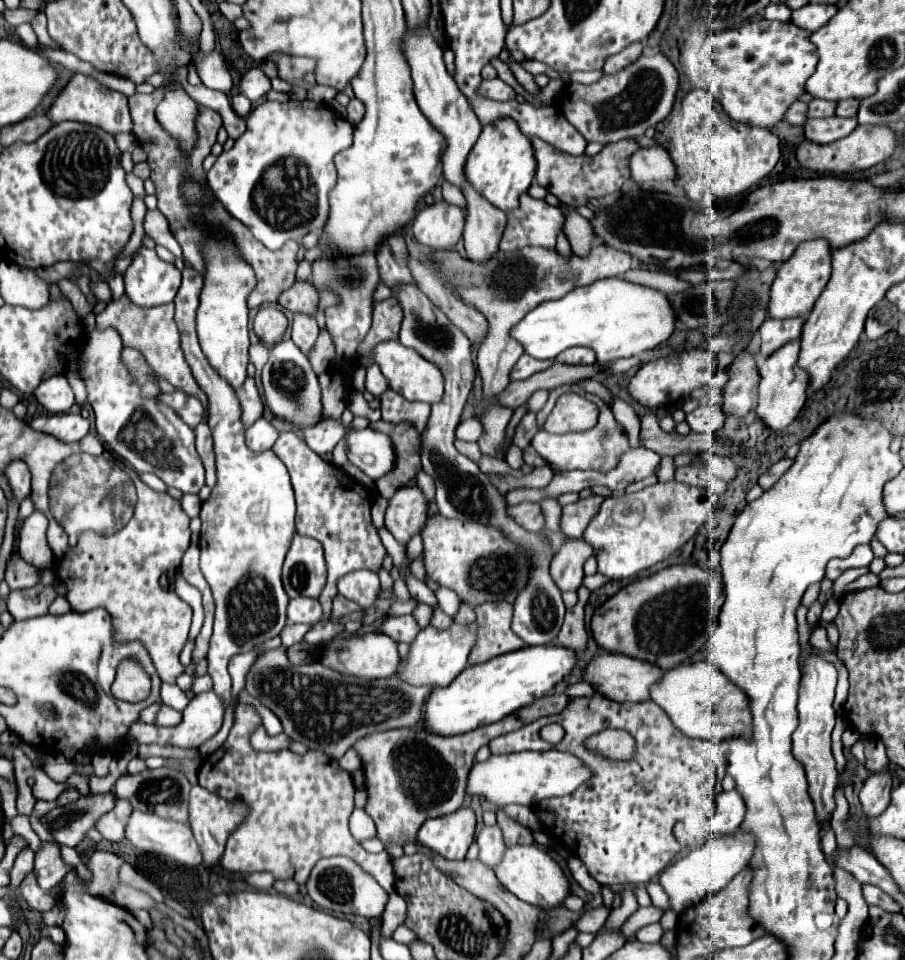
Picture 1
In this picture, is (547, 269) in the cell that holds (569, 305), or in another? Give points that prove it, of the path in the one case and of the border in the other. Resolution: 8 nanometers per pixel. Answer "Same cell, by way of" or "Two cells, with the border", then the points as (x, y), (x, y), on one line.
Two cells, with the border (537, 306), (543, 303), (543, 301), (564, 297), (569, 291), (573, 291), (577, 287), (589, 285)

